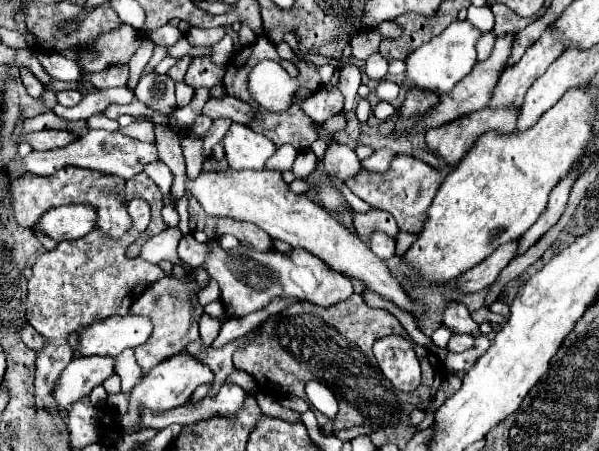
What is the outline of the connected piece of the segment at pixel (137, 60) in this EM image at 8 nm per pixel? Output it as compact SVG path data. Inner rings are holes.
M143 39L143 45L133 53L133 57L131 57L129 63L127 63L127 67L129 67L129 81L127 81L125 87L127 87L129 91L133 91L135 85L137 85L137 81L141 79L141 73L143 73L145 65L147 65L151 53L153 53L153 41Z

